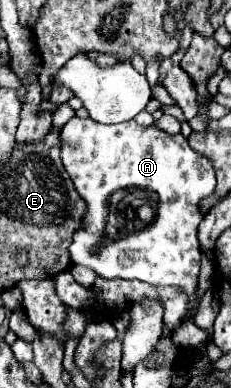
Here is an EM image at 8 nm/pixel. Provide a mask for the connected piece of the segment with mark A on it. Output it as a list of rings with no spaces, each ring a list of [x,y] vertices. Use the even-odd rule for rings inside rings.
[[[71,118],[61,128],[61,158],[75,190],[87,204],[83,226],[75,230],[69,246],[73,264],[87,266],[105,278],[143,280],[147,284],[175,284],[189,292],[189,314],[195,308],[195,286],[199,274],[199,224],[205,214],[199,206],[201,200],[215,194],[215,168],[213,162],[195,152],[183,134],[169,134],[155,124],[141,126],[135,120],[115,126],[97,124],[91,118]],[[123,188],[155,190],[159,208],[155,222],[143,232],[131,232],[113,242],[107,240],[107,200],[115,190]]]

